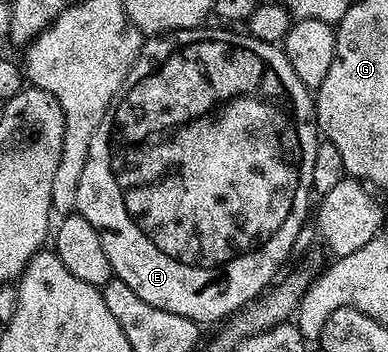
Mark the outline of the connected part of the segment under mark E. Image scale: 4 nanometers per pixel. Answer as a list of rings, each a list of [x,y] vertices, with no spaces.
[[[199,25],[187,27],[185,31],[171,31],[156,35],[143,42],[142,51],[138,54],[133,69],[130,70],[124,85],[118,91],[118,98],[110,106],[108,113],[104,113],[104,121],[100,121],[100,129],[96,129],[96,137],[92,137],[92,149],[88,149],[88,161],[84,161],[84,174],[80,176],[80,189],[76,189],[77,214],[84,216],[100,233],[100,241],[104,241],[104,253],[108,253],[108,261],[112,261],[112,269],[116,278],[124,281],[124,285],[128,285],[128,289],[132,289],[132,293],[136,293],[136,297],[140,297],[140,301],[148,301],[148,305],[152,305],[156,309],[168,309],[168,313],[180,313],[180,317],[188,317],[193,323],[199,325],[218,322],[221,324],[227,317],[243,310],[247,304],[255,302],[279,278],[278,270],[288,263],[292,245],[296,241],[296,237],[303,234],[305,227],[302,226],[308,223],[308,216],[312,211],[312,164],[320,142],[318,121],[315,119],[315,100],[312,98],[311,88],[302,84],[300,77],[296,77],[296,69],[292,69],[285,50],[273,43],[254,39],[249,33],[237,35],[234,32],[237,30],[222,30],[226,31],[213,31],[210,25]]]

